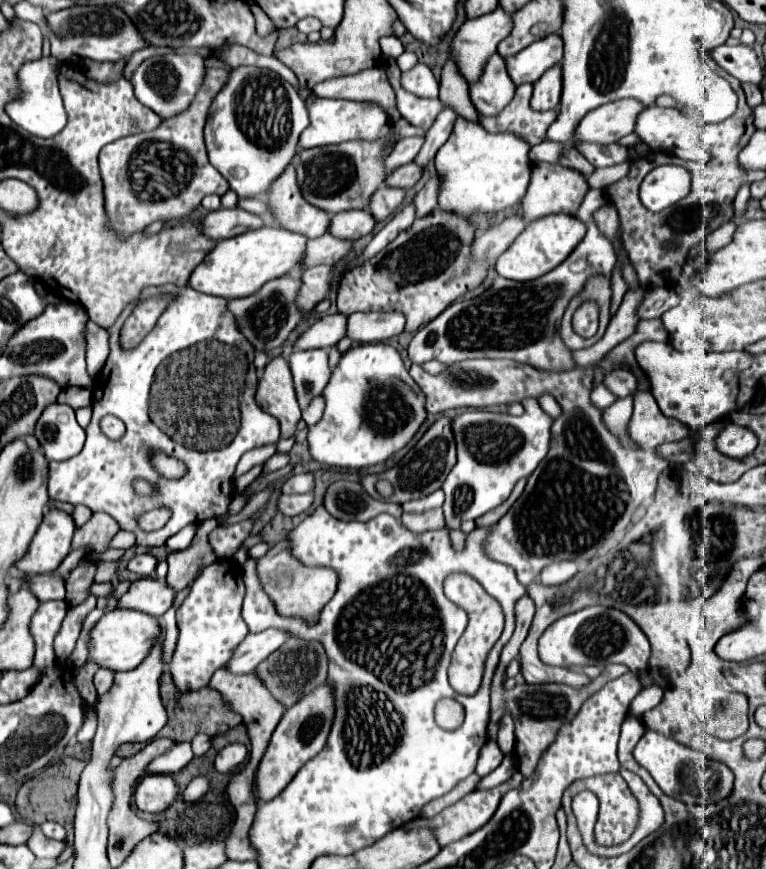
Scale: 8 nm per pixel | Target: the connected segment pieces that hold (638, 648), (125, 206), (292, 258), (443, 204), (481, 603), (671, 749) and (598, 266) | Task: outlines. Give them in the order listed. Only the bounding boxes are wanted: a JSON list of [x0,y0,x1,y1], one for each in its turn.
[[538,607,650,673],[100,69,228,237],[188,227,306,299],[436,117,532,217],[444,575,504,695],[634,731,734,805],[408,189,616,373]]

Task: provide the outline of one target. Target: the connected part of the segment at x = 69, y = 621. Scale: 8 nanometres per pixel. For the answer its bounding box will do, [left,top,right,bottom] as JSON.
[54,595,96,659]

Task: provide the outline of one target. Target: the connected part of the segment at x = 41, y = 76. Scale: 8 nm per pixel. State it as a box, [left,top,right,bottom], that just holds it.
[6,57,66,137]

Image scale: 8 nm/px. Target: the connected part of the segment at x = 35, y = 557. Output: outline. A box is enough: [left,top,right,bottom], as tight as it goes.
[14,509,76,575]

